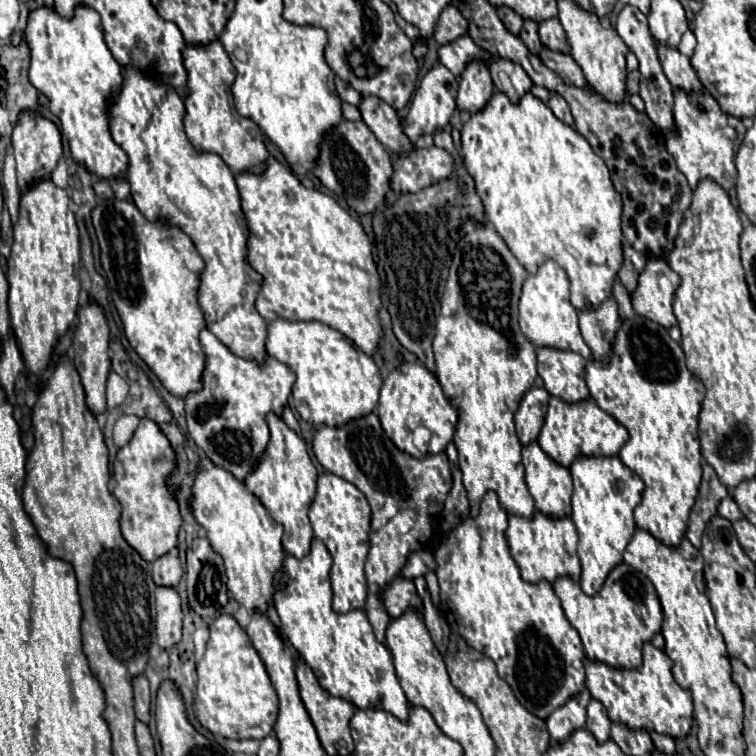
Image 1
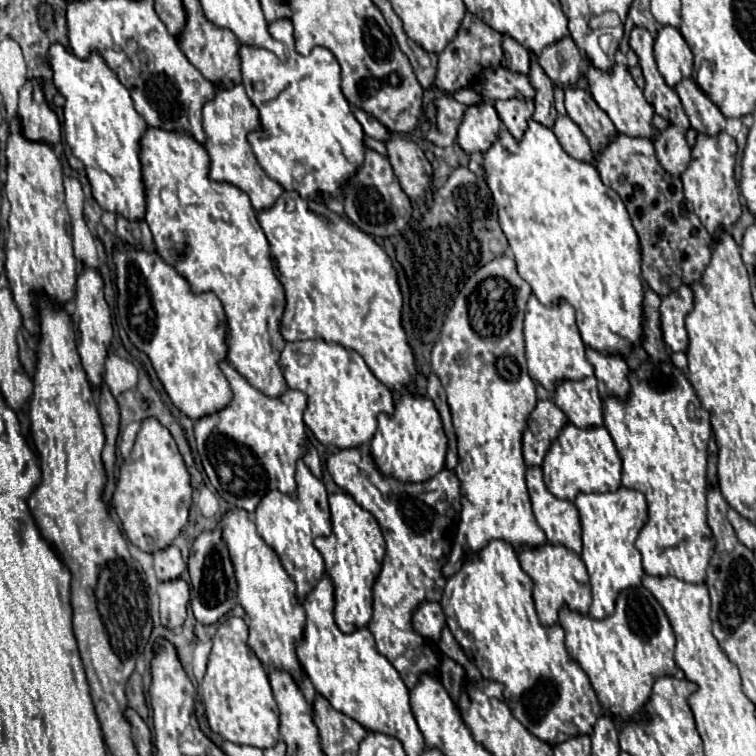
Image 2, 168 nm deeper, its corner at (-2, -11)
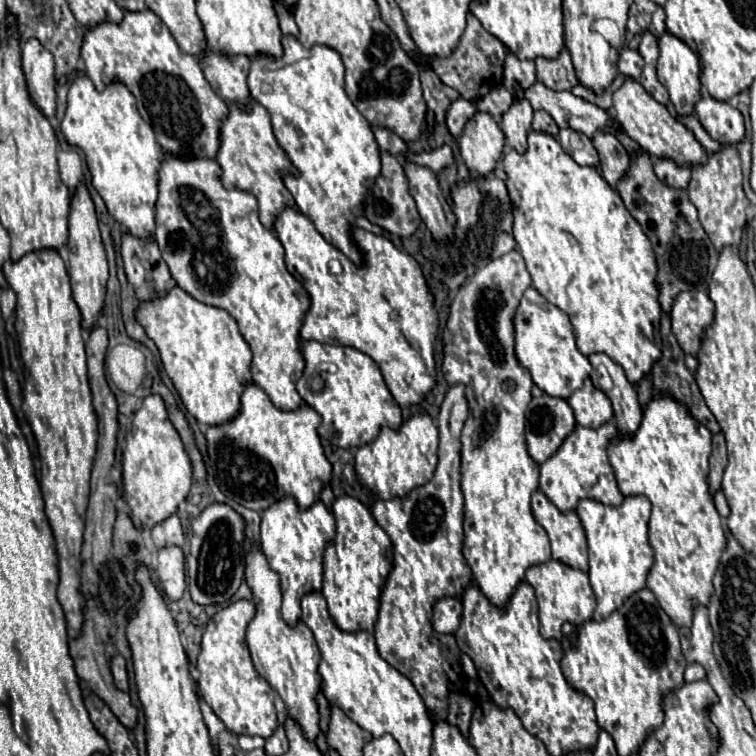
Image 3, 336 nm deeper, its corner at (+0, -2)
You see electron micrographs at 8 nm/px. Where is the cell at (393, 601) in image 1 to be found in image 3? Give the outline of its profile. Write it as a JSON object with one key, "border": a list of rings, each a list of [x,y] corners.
{"border":[[[444,597],[434,603],[432,609],[432,627],[438,633],[454,633],[460,623],[462,603],[456,597]]]}

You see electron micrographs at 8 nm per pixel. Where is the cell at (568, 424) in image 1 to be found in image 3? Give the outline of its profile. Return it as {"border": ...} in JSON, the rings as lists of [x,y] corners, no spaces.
{"border":[[[604,423],[598,429],[586,429],[582,425],[576,425],[574,431],[564,439],[564,443],[558,447],[558,451],[540,465],[540,491],[560,509],[570,511],[576,507],[576,503],[584,497],[596,499],[606,505],[620,505],[624,495],[620,493],[616,485],[616,473],[614,467],[608,461],[608,441],[616,435],[616,423]]]}

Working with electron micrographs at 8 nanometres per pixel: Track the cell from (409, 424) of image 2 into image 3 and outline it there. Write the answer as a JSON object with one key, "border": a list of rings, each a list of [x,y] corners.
{"border":[[[426,411],[410,415],[398,429],[382,427],[372,443],[366,443],[356,453],[356,473],[364,487],[382,499],[404,497],[414,487],[428,483],[436,469],[438,429]]]}

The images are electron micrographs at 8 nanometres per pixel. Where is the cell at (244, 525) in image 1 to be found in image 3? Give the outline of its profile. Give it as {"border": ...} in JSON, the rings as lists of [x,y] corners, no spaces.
{"border":[[[244,539],[244,551],[246,551],[246,583],[254,595],[256,603],[256,615],[248,623],[246,629],[246,643],[252,653],[252,661],[256,671],[278,691],[278,695],[284,699],[284,705],[288,709],[288,715],[294,717],[304,735],[308,739],[316,739],[320,733],[318,729],[318,707],[316,707],[316,693],[320,691],[320,675],[318,675],[318,663],[320,663],[320,651],[316,647],[314,635],[310,627],[304,621],[296,621],[296,625],[288,625],[280,613],[282,605],[282,589],[280,589],[280,577],[272,567],[268,565],[268,559],[258,543],[252,539]]]}

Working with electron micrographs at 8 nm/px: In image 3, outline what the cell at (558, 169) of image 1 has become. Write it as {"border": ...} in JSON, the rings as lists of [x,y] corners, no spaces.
{"border":[[[530,131],[528,133],[528,149],[526,153],[518,153],[518,151],[508,151],[502,155],[502,165],[504,171],[508,175],[506,179],[506,189],[508,195],[512,199],[514,205],[514,239],[518,245],[518,251],[522,253],[526,267],[532,275],[532,283],[536,287],[536,291],[540,291],[540,295],[544,295],[544,299],[552,305],[556,305],[558,309],[566,311],[570,315],[570,321],[574,325],[574,333],[576,333],[576,343],[582,355],[590,355],[590,353],[606,353],[608,357],[612,357],[618,365],[624,367],[626,377],[630,379],[630,383],[636,383],[644,373],[648,373],[654,365],[654,361],[660,357],[660,303],[658,303],[658,291],[656,291],[656,257],[652,253],[652,245],[648,241],[648,237],[644,235],[644,231],[640,229],[640,225],[636,223],[636,219],[628,213],[628,209],[624,207],[624,201],[620,199],[618,191],[614,191],[606,179],[600,175],[600,171],[596,167],[582,167],[578,165],[568,153],[564,153],[562,145],[558,143],[556,137],[544,133],[544,131]]]}

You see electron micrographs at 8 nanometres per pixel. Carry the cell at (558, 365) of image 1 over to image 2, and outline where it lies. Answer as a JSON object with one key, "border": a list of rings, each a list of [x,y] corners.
{"border":[[[594,376],[582,382],[570,382],[570,380],[560,382],[554,392],[554,402],[578,428],[598,428],[604,424],[602,400],[598,396]]]}

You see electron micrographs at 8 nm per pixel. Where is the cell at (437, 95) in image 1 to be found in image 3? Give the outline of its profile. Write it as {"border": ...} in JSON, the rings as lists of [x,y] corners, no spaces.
{"border":[[[458,99],[450,105],[448,115],[446,115],[446,125],[452,131],[452,135],[458,139],[462,135],[462,129],[466,125],[468,119],[472,119],[472,115],[476,113],[476,105],[472,105],[472,101],[466,99]]]}

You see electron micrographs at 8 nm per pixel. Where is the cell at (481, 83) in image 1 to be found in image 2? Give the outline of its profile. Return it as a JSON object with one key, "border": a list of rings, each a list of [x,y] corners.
{"border":[[[484,102],[480,106],[468,106],[458,128],[458,146],[466,154],[484,154],[498,140],[500,128],[502,122],[492,104]]]}

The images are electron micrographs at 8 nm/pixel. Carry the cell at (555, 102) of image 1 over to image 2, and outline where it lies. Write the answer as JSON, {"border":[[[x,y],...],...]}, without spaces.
{"border":[[[558,116],[552,130],[554,130],[558,142],[562,144],[562,148],[572,158],[576,158],[580,162],[592,162],[594,160],[594,154],[590,150],[590,144],[588,144],[586,136],[582,136],[582,130],[568,116]]]}

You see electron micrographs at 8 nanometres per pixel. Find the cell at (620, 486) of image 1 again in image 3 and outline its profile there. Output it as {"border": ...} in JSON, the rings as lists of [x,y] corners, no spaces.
{"border":[[[628,495],[620,505],[612,507],[594,499],[582,499],[576,513],[588,537],[588,575],[596,595],[594,621],[602,621],[614,609],[618,609],[624,599],[646,587],[646,575],[654,563],[652,547],[648,543],[650,501],[644,495]]]}

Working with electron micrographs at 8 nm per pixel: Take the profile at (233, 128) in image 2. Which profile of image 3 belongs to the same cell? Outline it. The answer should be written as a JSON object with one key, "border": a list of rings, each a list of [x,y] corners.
{"border":[[[248,99],[246,105],[254,109],[246,111],[242,109],[240,103],[230,103],[228,115],[220,125],[220,149],[216,155],[216,161],[222,169],[220,181],[226,189],[236,187],[252,193],[258,199],[258,213],[260,213],[262,225],[272,229],[276,215],[284,207],[296,207],[290,191],[284,187],[284,181],[282,181],[282,171],[290,171],[292,165],[284,155],[284,151],[280,151],[280,145],[276,143],[268,111],[264,111],[264,107],[260,107],[252,99]]]}

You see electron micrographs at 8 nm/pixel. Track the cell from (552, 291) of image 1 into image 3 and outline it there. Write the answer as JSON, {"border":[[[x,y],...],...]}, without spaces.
{"border":[[[528,287],[514,315],[514,329],[516,329],[516,357],[520,365],[530,371],[532,381],[544,393],[568,399],[576,389],[582,387],[582,381],[584,377],[590,375],[592,365],[588,357],[582,355],[576,347],[576,335],[568,313],[548,303],[534,287]]]}

